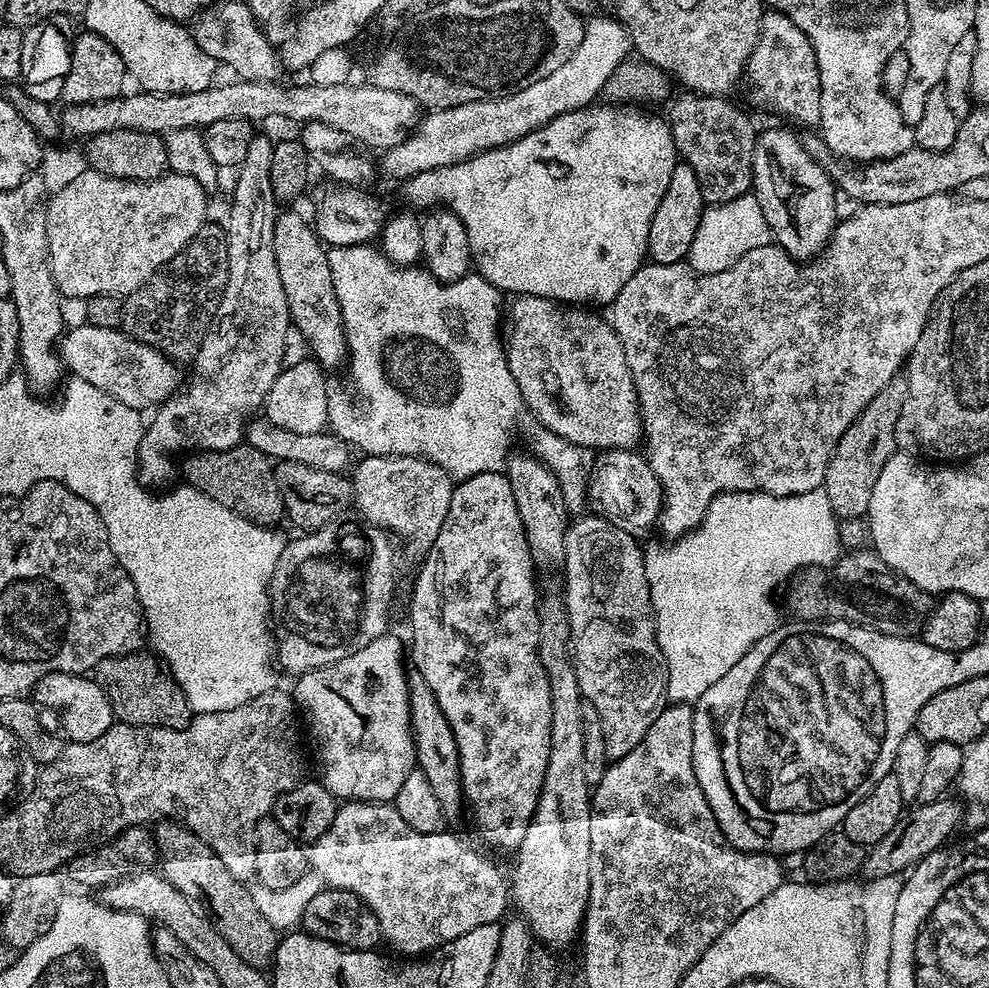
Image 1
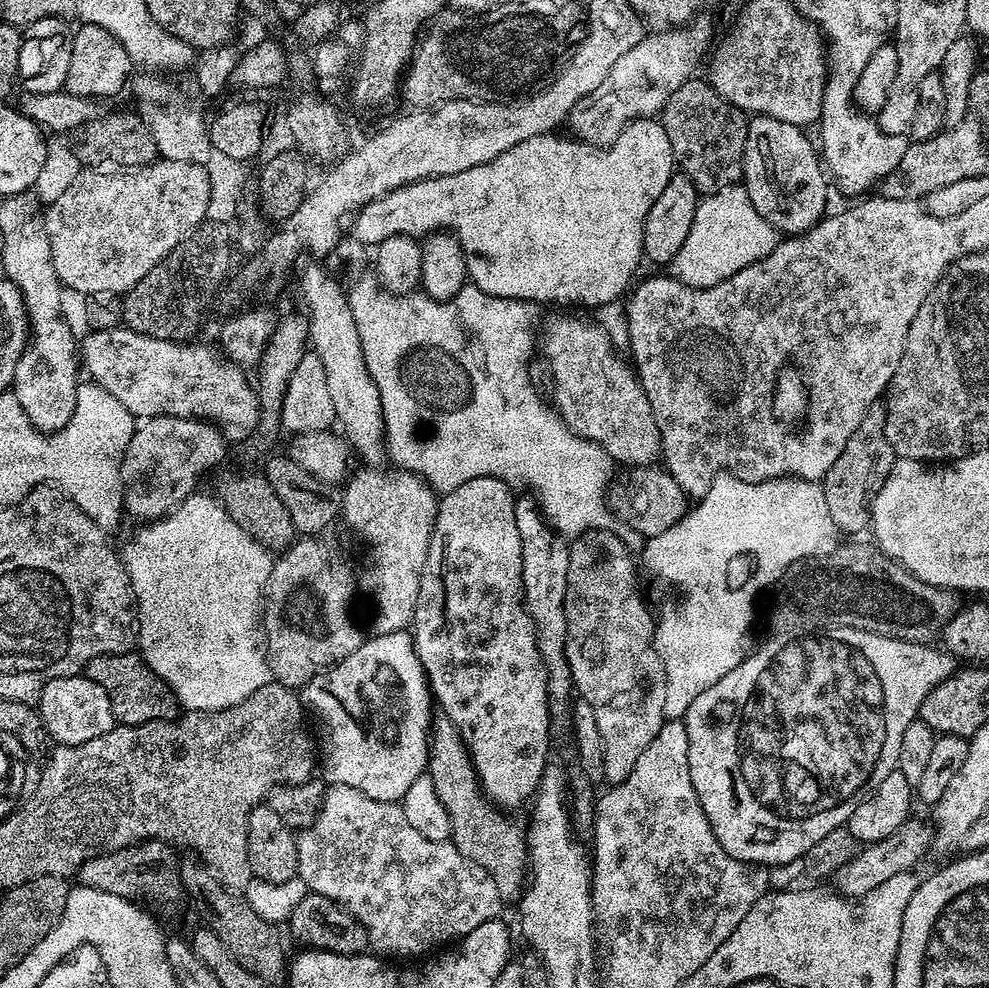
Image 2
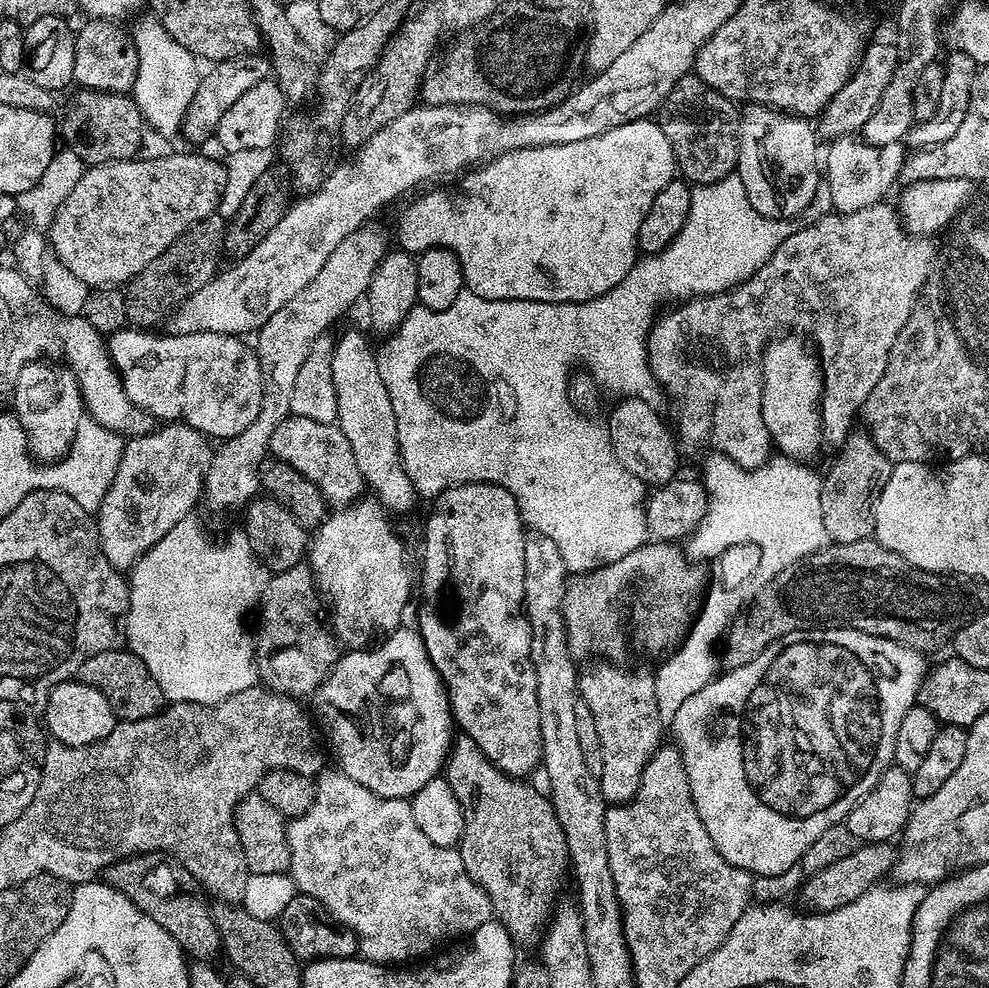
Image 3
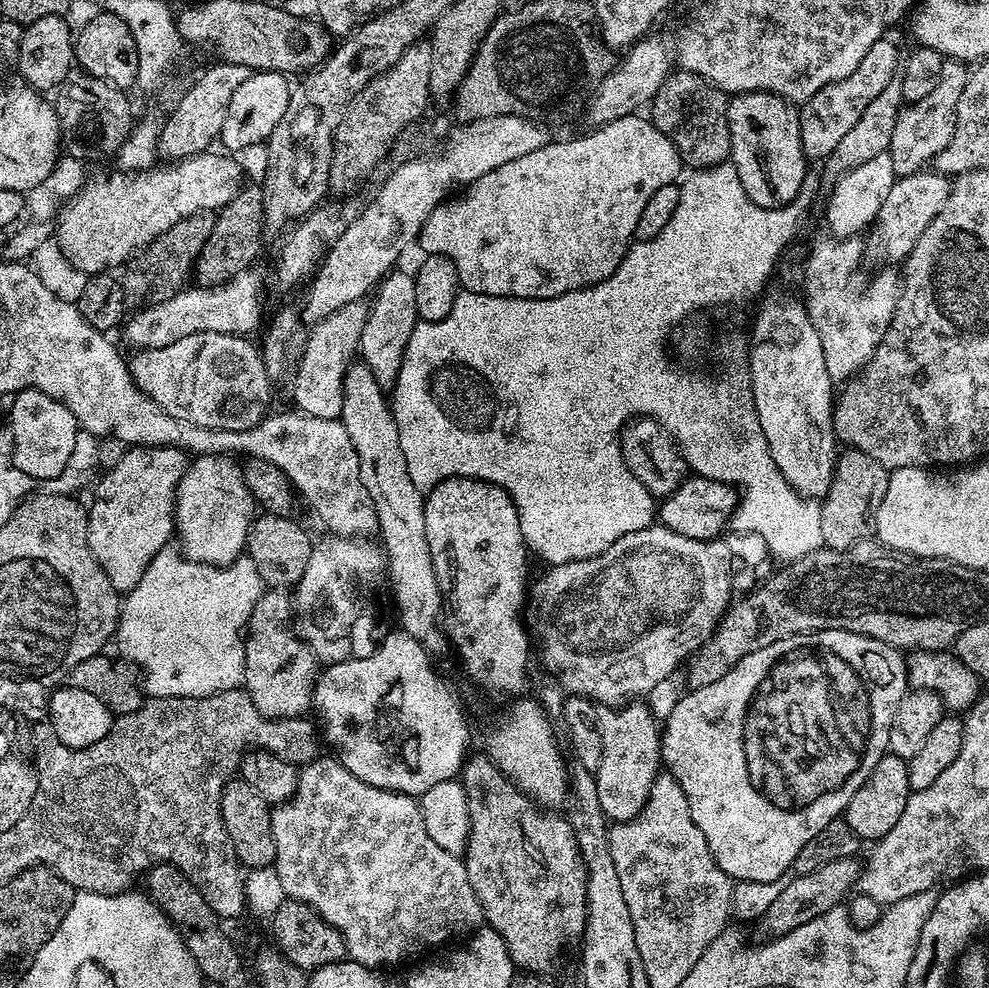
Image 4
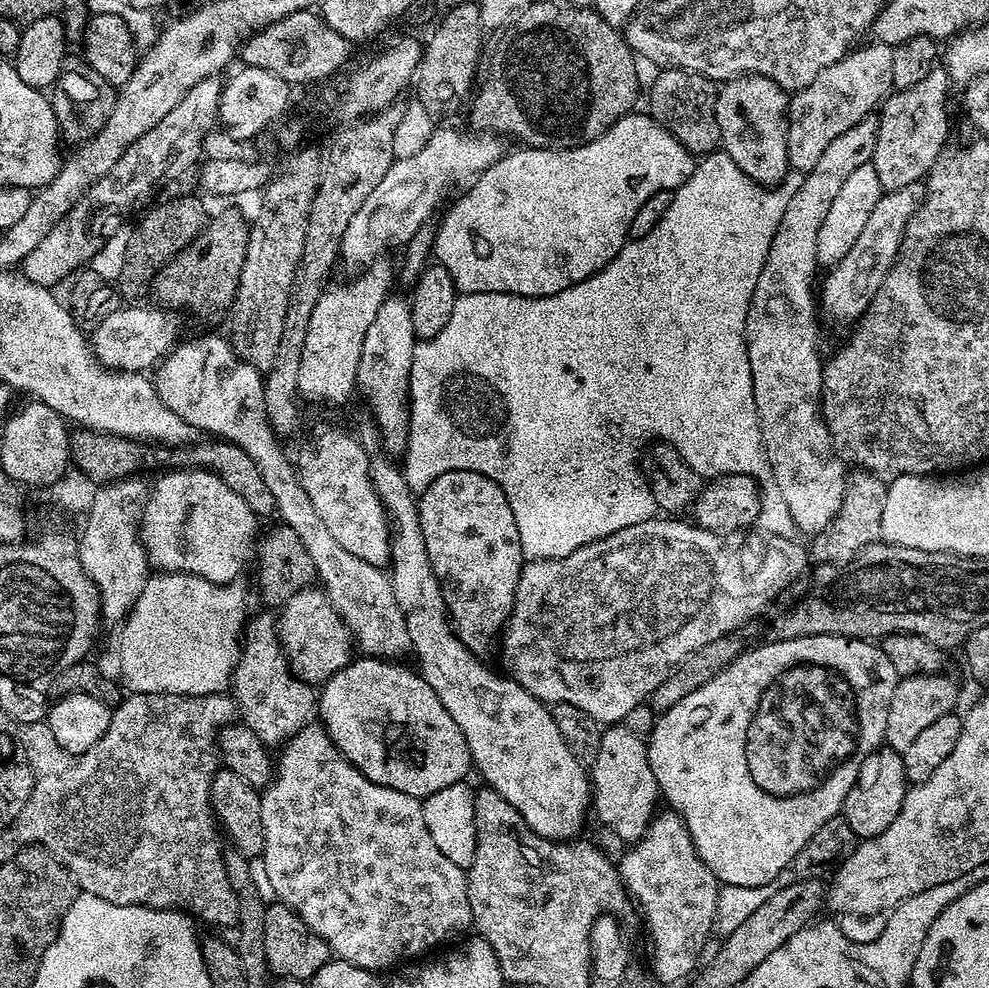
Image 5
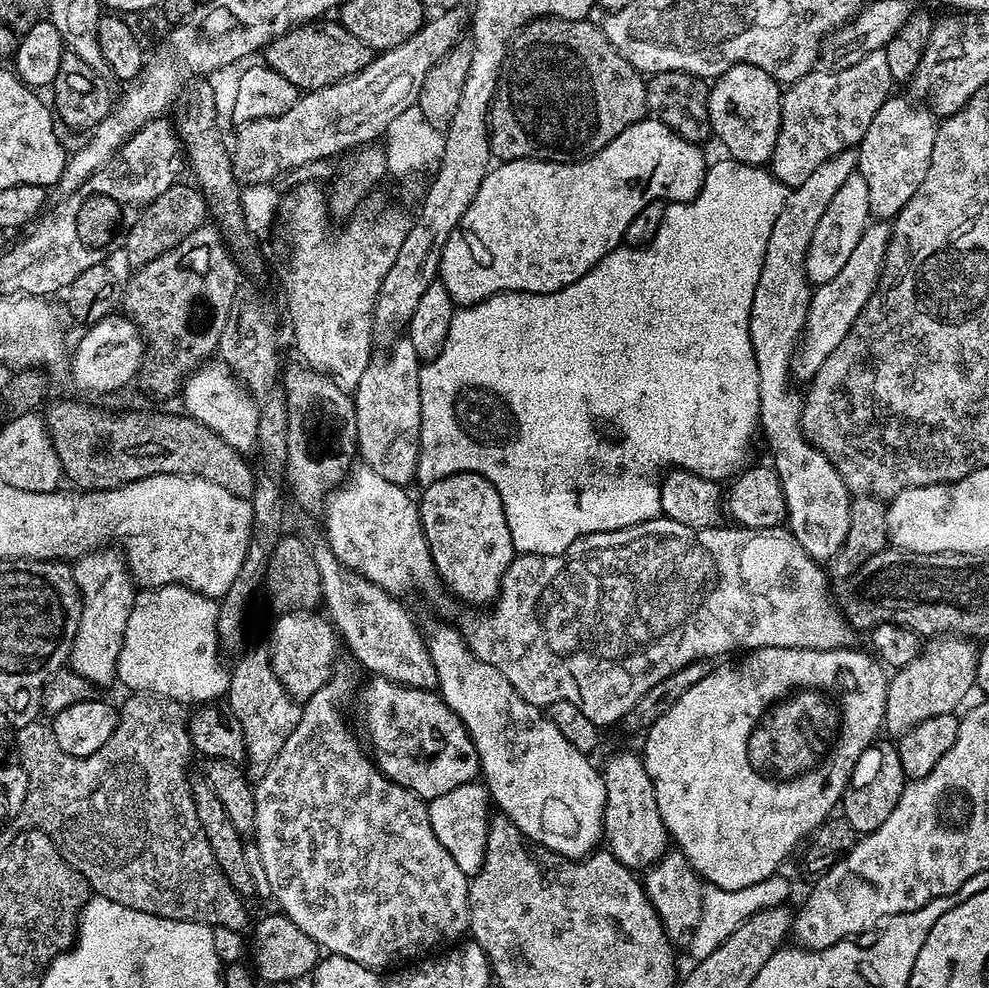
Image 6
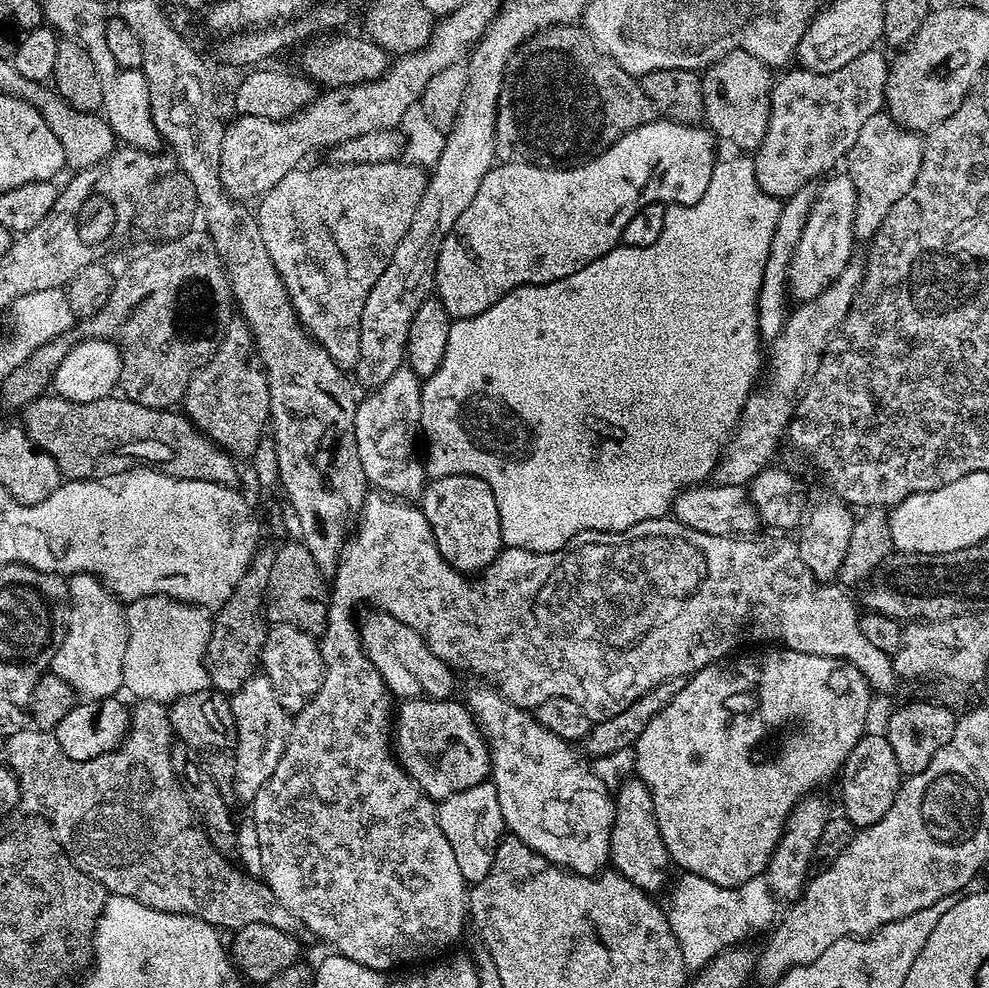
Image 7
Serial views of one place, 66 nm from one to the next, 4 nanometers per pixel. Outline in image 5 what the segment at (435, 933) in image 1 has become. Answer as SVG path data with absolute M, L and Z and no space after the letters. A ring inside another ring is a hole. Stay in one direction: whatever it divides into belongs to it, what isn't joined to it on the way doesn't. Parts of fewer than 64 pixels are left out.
M309 722L283 745L280 760L274 764L274 779L260 792L262 802L262 830L264 831L264 854L262 867L269 879L275 899L286 904L304 919L306 926L314 934L322 937L331 946L339 959L359 968L369 970L392 970L399 960L407 956L420 956L455 936L463 937L467 928L473 927L470 914L470 898L468 897L468 878L465 869L454 866L438 846L434 846L434 838L430 838L430 830L426 830L424 805L410 794L402 794L402 790L394 790L386 786L378 786L370 782L351 762L334 746L328 732L319 723Z

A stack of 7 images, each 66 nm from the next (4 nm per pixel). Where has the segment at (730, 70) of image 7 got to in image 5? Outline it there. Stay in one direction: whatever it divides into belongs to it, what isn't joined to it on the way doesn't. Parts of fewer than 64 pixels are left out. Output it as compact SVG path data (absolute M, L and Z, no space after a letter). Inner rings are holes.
M738 76L717 91L716 113L722 151L755 184L776 186L787 172L789 93L765 76Z

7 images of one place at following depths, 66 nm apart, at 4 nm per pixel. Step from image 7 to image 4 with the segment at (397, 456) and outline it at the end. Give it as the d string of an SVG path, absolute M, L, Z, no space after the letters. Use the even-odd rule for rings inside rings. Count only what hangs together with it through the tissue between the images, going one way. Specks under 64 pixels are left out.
M393 270L377 285L369 303L366 325L363 326L360 339L359 357L374 374L381 388L388 390L396 383L398 370L401 369L406 344L413 328L419 321L415 305L415 287L411 273Z

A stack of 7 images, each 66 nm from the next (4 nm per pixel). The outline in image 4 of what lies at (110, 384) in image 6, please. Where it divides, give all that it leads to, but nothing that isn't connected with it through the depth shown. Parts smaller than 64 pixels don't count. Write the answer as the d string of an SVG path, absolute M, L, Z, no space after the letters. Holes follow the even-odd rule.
M249 270L239 272L233 280L224 284L185 287L169 300L133 311L122 331L136 350L168 346L180 338L203 332L226 332L247 337L259 324L263 312L264 284L256 270Z

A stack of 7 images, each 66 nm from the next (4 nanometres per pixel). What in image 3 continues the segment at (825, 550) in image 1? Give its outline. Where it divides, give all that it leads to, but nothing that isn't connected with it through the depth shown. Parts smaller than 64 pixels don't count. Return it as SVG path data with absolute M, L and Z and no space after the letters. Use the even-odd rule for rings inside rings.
M708 454L704 460L702 483L711 497L703 518L687 537L687 555L696 562L717 559L734 545L753 543L761 547L762 560L768 570L783 570L802 558L814 554L829 543L826 525L822 522L821 473L811 472L807 463L783 454L773 455L761 468L751 470L738 466L728 456ZM717 599L705 600L700 612L692 623L687 635L666 657L658 670L654 672L656 706L661 725L670 726L678 714L682 703L691 695L704 689L715 679L718 668L718 656L714 654L714 646L719 643L732 620L729 605Z

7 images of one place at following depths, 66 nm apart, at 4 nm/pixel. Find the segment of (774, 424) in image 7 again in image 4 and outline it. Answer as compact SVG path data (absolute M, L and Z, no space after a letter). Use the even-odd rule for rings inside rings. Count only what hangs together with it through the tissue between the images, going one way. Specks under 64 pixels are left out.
M921 170L899 177L876 216L874 231L877 254L888 260L903 262L918 238L922 238L926 226L930 226L930 222L934 222L934 218L944 209L951 192L949 177L941 176L935 170Z

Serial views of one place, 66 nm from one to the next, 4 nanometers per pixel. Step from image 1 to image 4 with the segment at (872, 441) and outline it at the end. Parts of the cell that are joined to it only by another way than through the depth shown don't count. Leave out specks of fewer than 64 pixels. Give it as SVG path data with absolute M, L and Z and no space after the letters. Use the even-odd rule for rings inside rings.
M848 448L837 455L830 490L819 505L825 548L846 550L873 535L876 511L880 500L886 498L889 475L889 469L883 468L870 458L870 454L862 454L857 448Z

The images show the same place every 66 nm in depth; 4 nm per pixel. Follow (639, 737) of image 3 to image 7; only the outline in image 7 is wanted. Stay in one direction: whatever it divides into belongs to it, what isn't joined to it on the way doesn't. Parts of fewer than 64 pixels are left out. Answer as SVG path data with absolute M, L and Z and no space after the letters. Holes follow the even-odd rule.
M638 778L631 779L614 796L616 810L611 828L610 862L613 869L622 873L628 881L644 892L654 894L666 880L666 868L669 868L670 861L661 831L658 830L654 802L648 787Z

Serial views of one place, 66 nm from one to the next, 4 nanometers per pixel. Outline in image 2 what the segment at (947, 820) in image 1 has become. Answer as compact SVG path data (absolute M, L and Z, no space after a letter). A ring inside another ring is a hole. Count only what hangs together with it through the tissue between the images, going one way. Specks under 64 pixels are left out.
M909 818L906 822L902 822L902 826L898 826L894 834L882 838L882 842L863 845L857 856L850 858L850 862L846 862L846 866L842 866L842 870L836 872L835 891L849 898L865 896L870 894L870 890L882 886L882 882L894 878L894 874L913 871L917 867L915 864L927 854L928 848L930 852L934 844L933 825L929 821L927 824L924 820L916 819Z

